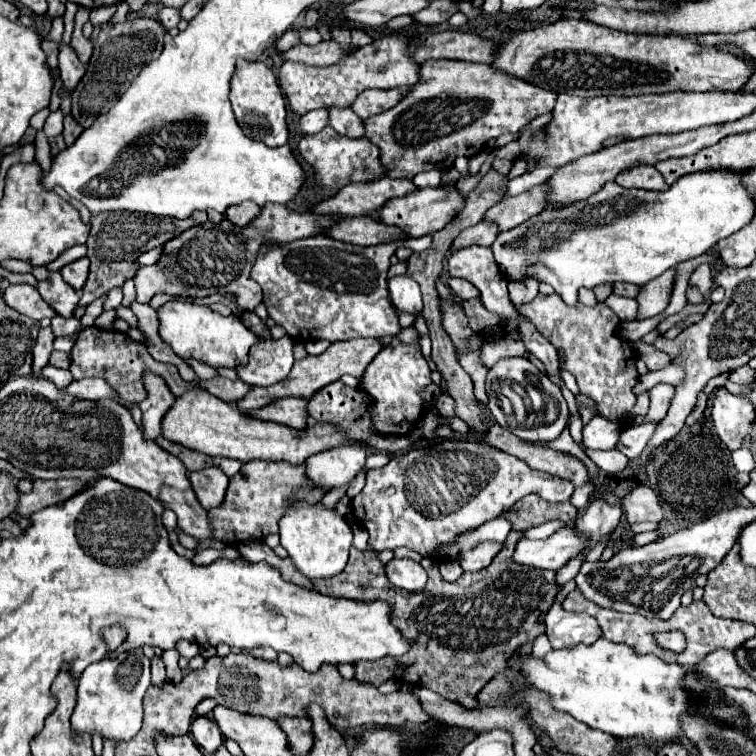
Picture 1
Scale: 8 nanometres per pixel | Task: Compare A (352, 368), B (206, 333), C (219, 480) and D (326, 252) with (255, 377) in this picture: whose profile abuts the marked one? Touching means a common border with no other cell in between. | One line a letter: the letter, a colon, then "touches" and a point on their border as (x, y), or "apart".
A: touches (276, 382)
B: touches (247, 354)
C: apart
D: touches (290, 337)

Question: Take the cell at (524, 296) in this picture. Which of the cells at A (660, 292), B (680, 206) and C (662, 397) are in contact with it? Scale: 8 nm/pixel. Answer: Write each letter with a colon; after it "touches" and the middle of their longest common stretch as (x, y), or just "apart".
A: apart
B: touches (525, 280)
C: apart

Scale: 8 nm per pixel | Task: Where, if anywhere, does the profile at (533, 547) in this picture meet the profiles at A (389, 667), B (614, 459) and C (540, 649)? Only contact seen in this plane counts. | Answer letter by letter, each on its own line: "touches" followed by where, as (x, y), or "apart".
A: touches (525, 564)
B: apart
C: apart

